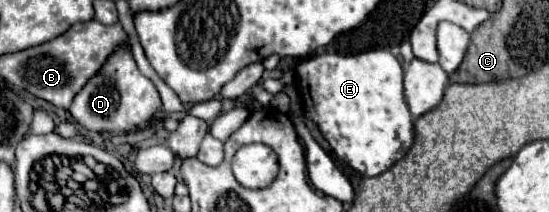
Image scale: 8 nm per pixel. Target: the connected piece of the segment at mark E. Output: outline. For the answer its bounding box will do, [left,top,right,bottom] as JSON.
[297,50,413,178]

